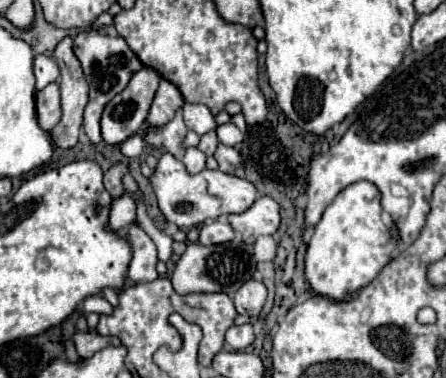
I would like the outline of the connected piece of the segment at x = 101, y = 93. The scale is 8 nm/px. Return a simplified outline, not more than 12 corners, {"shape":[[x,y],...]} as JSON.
{"shape":[[78,33],[74,53],[90,85],[84,129],[102,141],[106,103],[144,65],[122,37]]}

